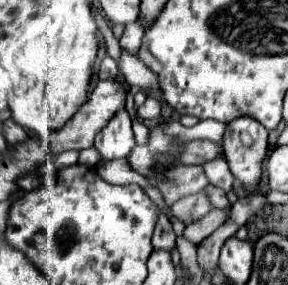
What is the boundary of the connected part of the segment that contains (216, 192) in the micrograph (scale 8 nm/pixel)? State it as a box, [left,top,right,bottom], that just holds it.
[205,185,229,209]

